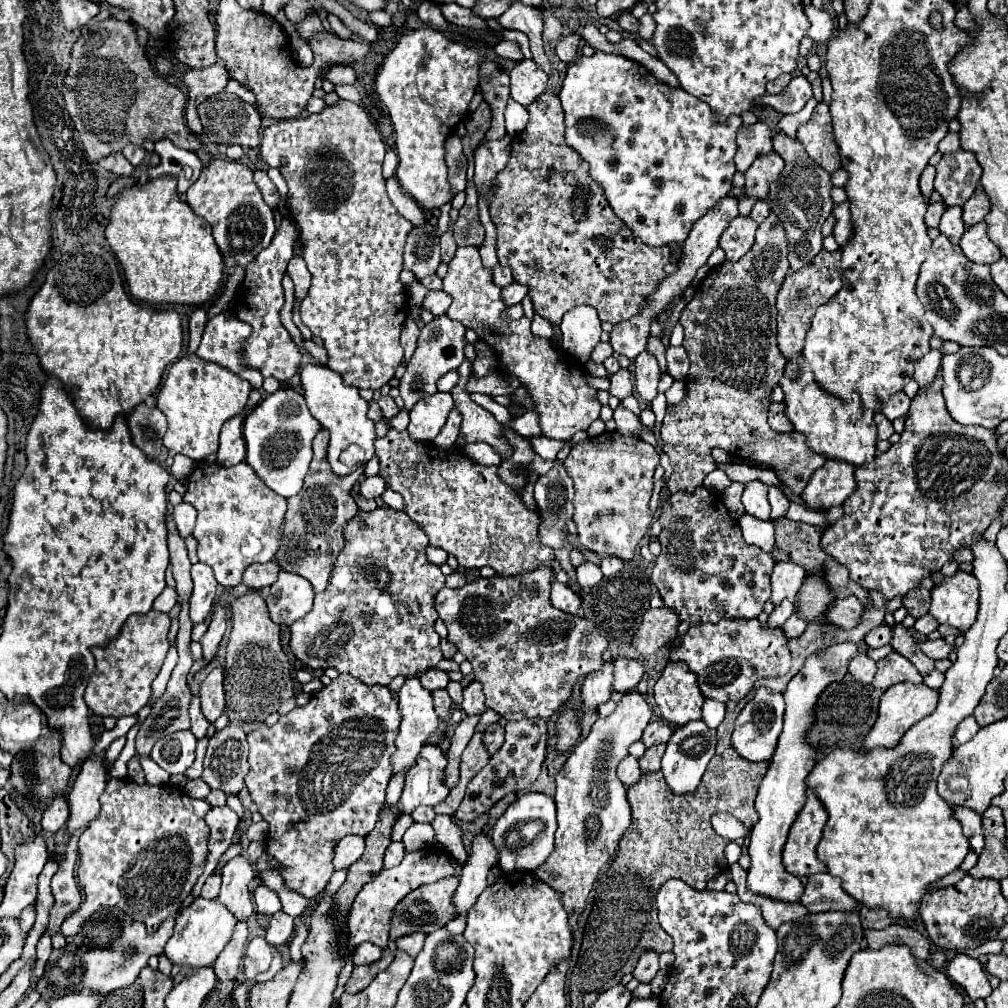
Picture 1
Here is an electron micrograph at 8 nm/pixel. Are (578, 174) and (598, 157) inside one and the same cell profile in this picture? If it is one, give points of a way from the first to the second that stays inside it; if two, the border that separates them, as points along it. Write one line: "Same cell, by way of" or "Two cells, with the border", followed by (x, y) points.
Two cells, with the border (557, 94), (565, 116), (566, 142), (588, 162), (590, 176), (603, 186), (612, 210), (628, 226), (632, 234)

